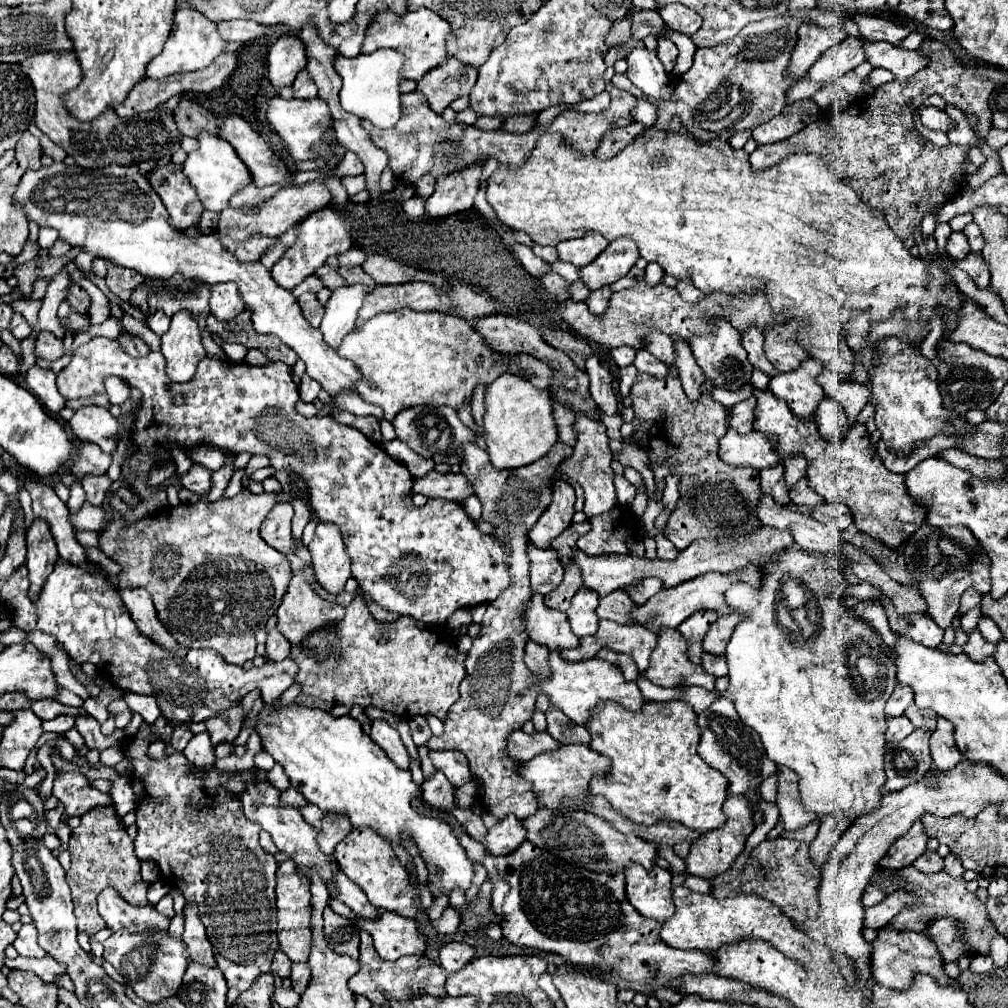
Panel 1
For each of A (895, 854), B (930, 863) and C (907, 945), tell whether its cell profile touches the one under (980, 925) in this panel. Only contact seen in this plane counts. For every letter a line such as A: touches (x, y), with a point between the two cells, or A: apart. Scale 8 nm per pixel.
A: touches (898, 869)
B: touches (925, 873)
C: touches (904, 930)

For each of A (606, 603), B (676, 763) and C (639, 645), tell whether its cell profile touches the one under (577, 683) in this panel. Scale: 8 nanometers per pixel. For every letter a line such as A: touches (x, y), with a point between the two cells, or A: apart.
A: apart
B: touches (618, 704)
C: touches (574, 661)

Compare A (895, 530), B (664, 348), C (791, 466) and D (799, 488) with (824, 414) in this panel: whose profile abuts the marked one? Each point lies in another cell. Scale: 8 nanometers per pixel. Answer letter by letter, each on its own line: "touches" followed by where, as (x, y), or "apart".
A: touches (824, 437)
B: apart
C: apart
D: apart

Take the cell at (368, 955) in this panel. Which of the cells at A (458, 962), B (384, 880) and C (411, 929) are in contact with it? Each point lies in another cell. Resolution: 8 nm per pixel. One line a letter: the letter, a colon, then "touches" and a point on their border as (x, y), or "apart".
A: touches (442, 968)
B: apart
C: touches (382, 957)

